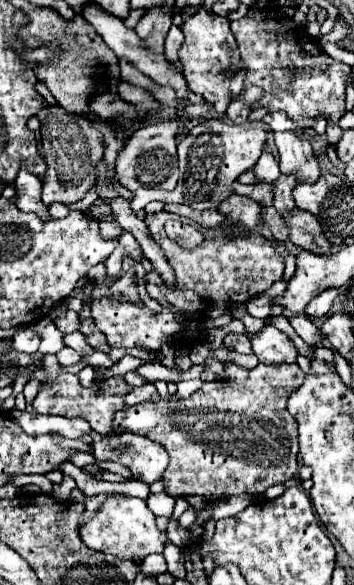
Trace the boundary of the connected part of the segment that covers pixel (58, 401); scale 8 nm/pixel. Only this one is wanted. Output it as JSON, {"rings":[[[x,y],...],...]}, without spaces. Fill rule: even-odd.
{"rings":[[[45,355],[43,357],[43,369],[49,373],[47,377],[47,389],[41,389],[39,395],[33,401],[33,407],[37,413],[45,413],[45,415],[61,415],[61,417],[81,417],[85,421],[89,421],[89,425],[101,433],[101,435],[109,435],[113,433],[113,415],[117,411],[121,411],[121,407],[125,409],[125,395],[133,389],[131,385],[125,383],[123,377],[109,377],[103,381],[103,387],[95,387],[91,385],[89,389],[81,389],[77,375],[71,373],[61,373],[61,365],[57,361],[55,355]]]}

